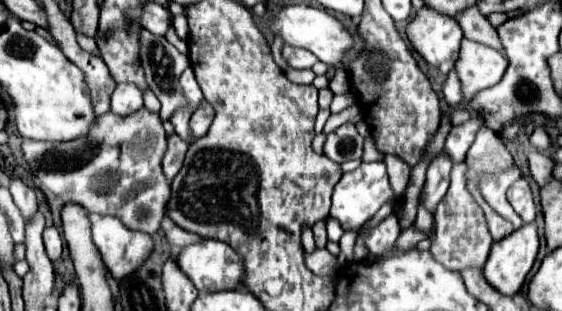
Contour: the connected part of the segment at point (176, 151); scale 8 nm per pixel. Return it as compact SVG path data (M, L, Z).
M176 133L168 137L168 149L162 159L162 169L164 169L164 175L168 181L172 181L176 177L176 173L180 171L186 151L188 151L188 143L184 139L180 139Z

